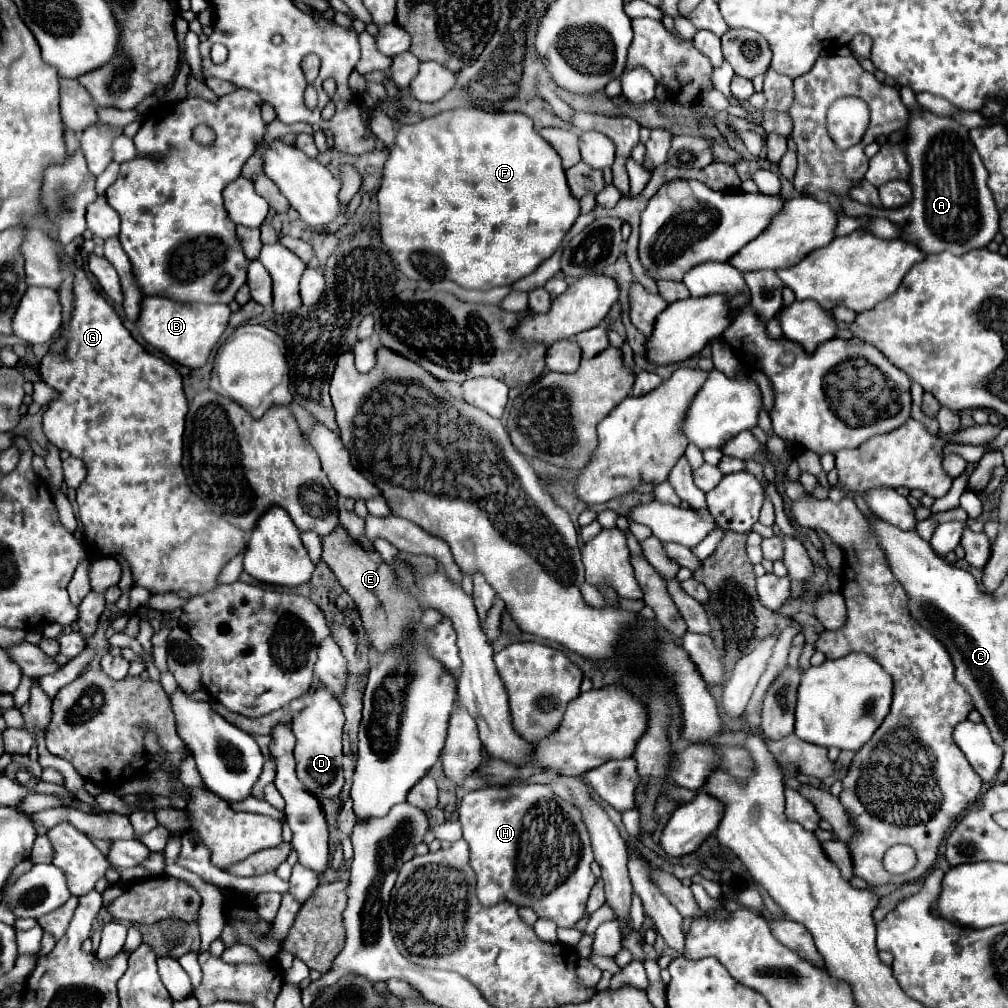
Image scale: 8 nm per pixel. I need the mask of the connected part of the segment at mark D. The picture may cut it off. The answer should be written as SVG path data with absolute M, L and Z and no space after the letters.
M316 690L310 704L294 716L292 730L296 736L296 774L308 792L316 798L334 798L344 786L342 774L342 726L344 714L340 702L328 690Z

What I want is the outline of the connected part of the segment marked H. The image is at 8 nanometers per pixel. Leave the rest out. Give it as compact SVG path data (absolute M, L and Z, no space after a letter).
M508 784L508 786L486 786L486 788L480 788L480 790L474 790L474 792L468 792L460 806L458 806L458 820L462 824L462 838L468 842L470 846L470 866L472 870L476 872L476 878L478 878L478 886L476 886L476 894L478 894L478 900L484 904L484 906L494 906L498 904L498 900L502 902L512 902L516 906L526 906L526 908L532 908L536 912L538 918L548 918L548 920L554 920L560 928L574 928L574 924L578 920L584 918L586 914L586 902L588 902L588 896L590 896L590 890L592 886L596 884L596 876L592 874L590 870L590 864L594 860L594 854L592 854L592 846L590 846L590 836L586 832L586 826L582 824L582 818L580 818L580 810L574 808L574 804L558 798L546 784Z

